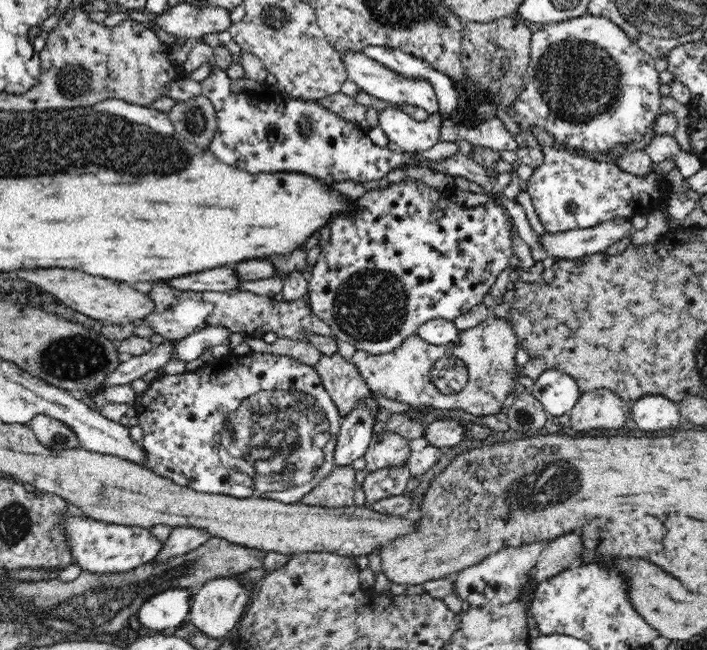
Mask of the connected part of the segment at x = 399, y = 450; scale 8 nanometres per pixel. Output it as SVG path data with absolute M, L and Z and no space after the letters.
M382 431L371 437L364 453L365 469L374 472L383 468L401 467L407 464L410 453L410 446L404 437Z

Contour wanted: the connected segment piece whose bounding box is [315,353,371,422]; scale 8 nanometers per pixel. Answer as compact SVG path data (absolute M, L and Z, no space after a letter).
M340 353L330 356L323 354L315 370L320 376L320 383L338 407L340 422L351 414L362 399L370 396L371 392L364 377L360 375L357 367L345 360Z

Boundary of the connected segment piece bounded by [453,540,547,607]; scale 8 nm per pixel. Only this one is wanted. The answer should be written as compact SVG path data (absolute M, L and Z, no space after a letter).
M540 540L519 547L503 548L485 558L481 563L462 570L453 577L456 580L456 594L466 606L470 607L473 605L482 607L487 603L507 604L518 599L519 595L524 597L527 589L531 588L529 571L538 562L546 544L546 541Z

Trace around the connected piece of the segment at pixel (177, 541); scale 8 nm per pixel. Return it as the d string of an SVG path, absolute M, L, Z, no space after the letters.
M171 527L170 536L162 543L162 550L152 558L152 564L158 565L178 555L186 554L200 544L204 544L211 534L204 529L194 527Z

